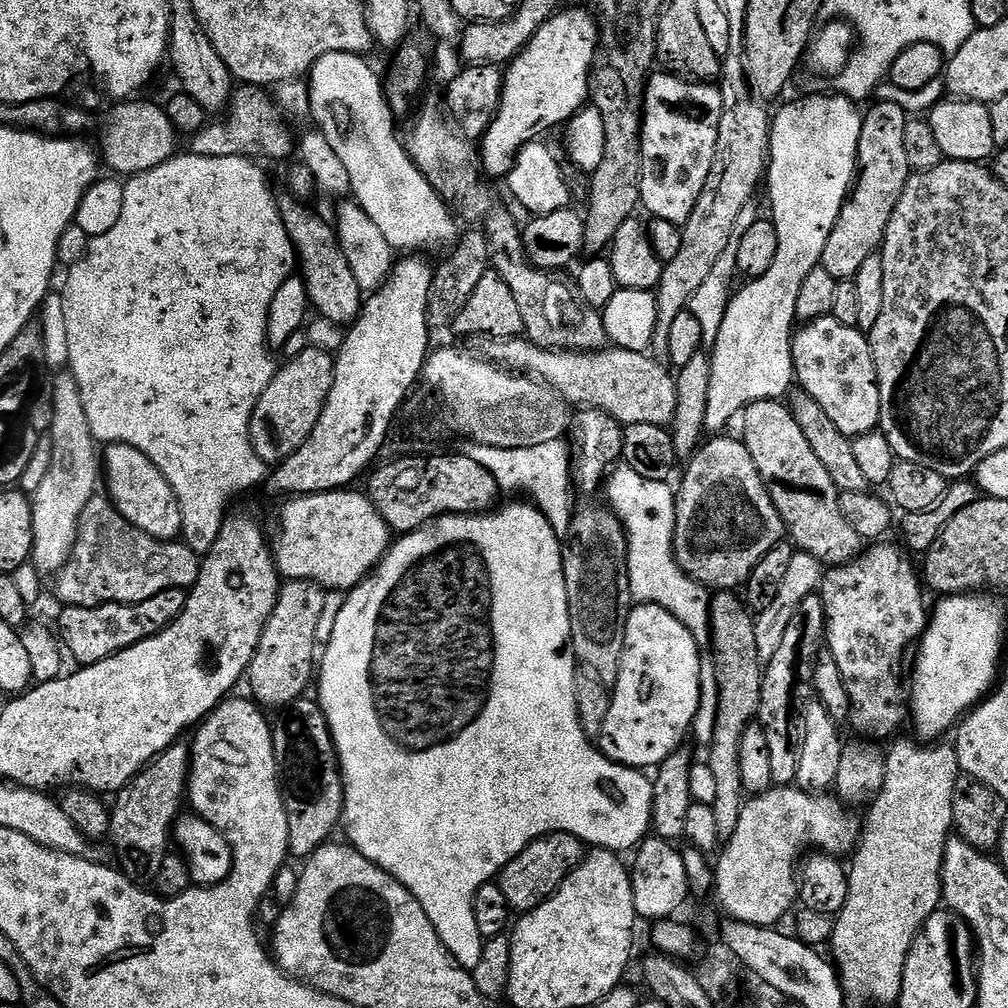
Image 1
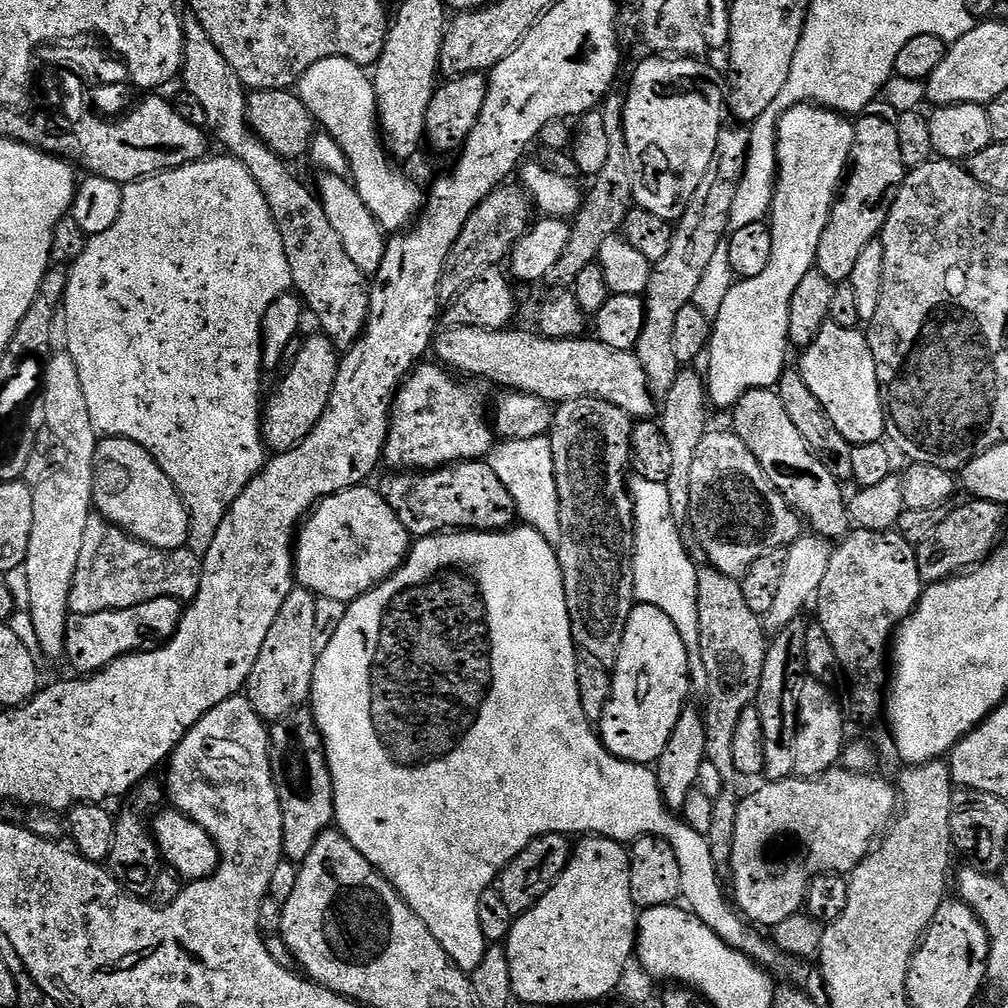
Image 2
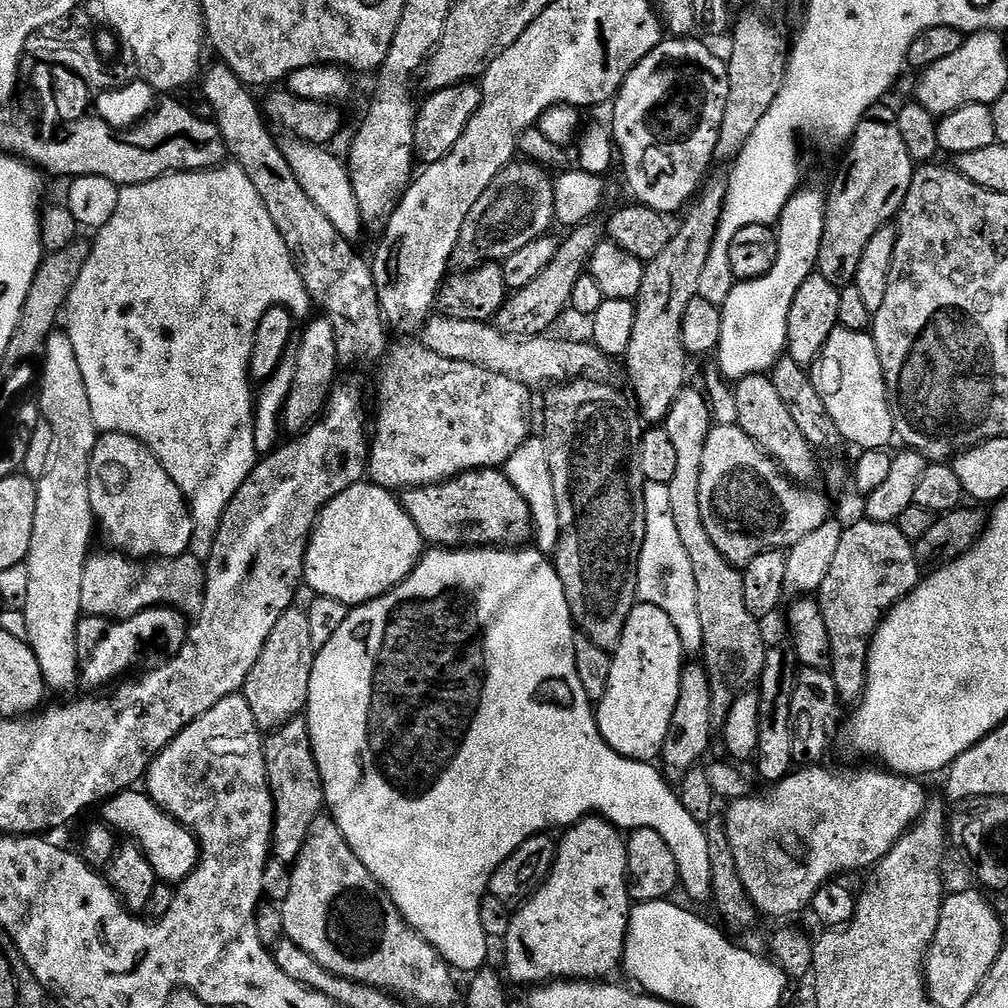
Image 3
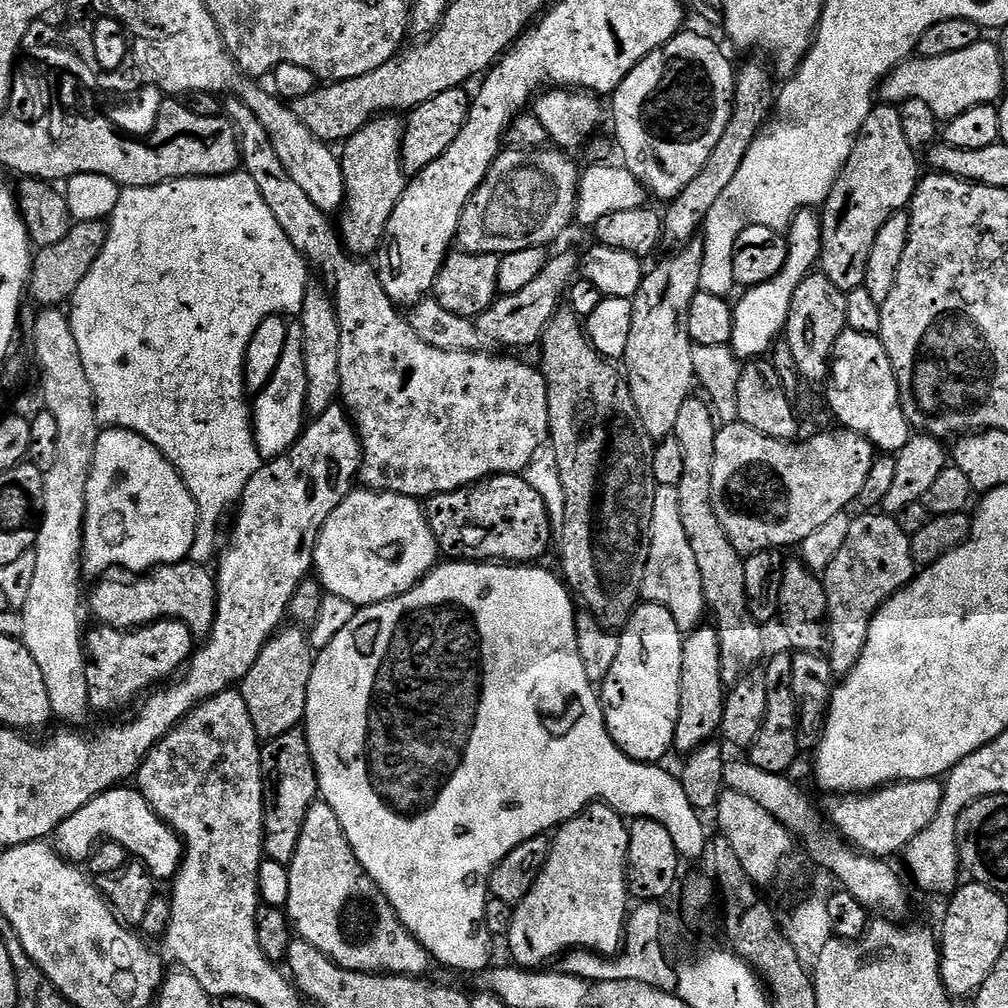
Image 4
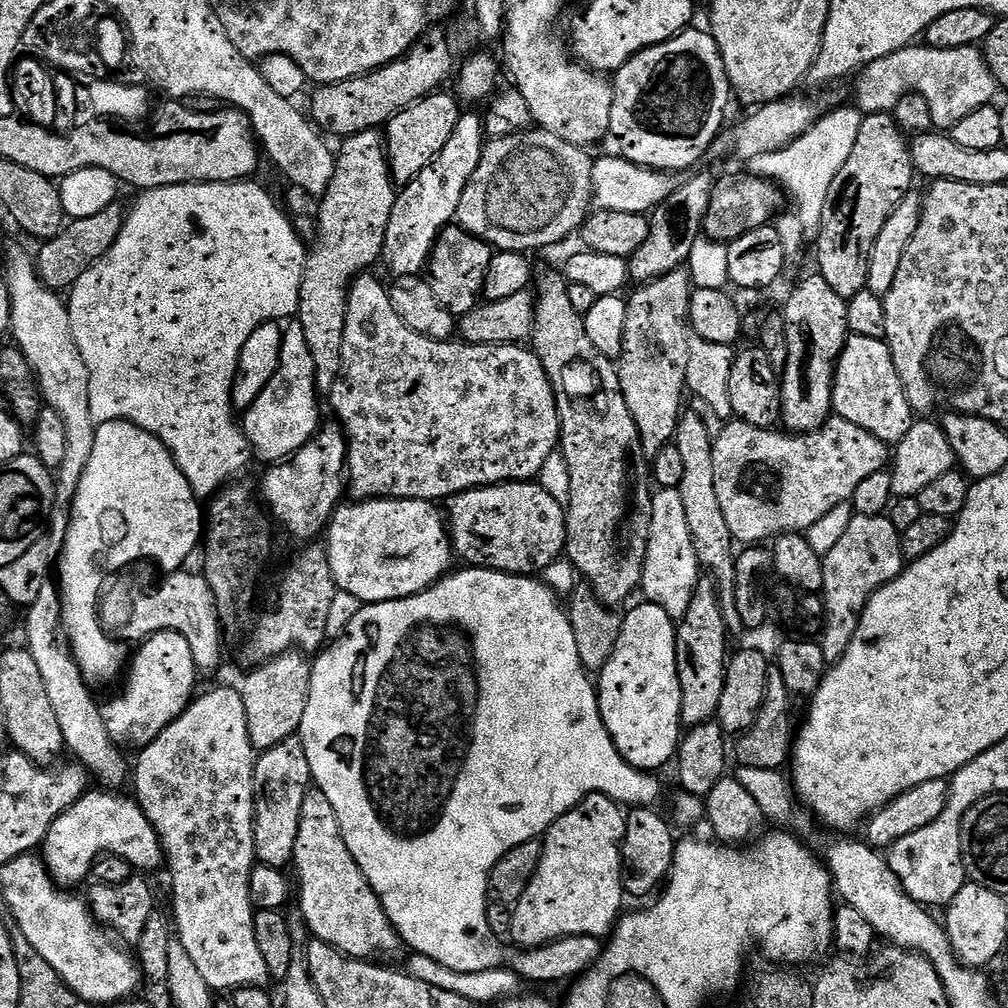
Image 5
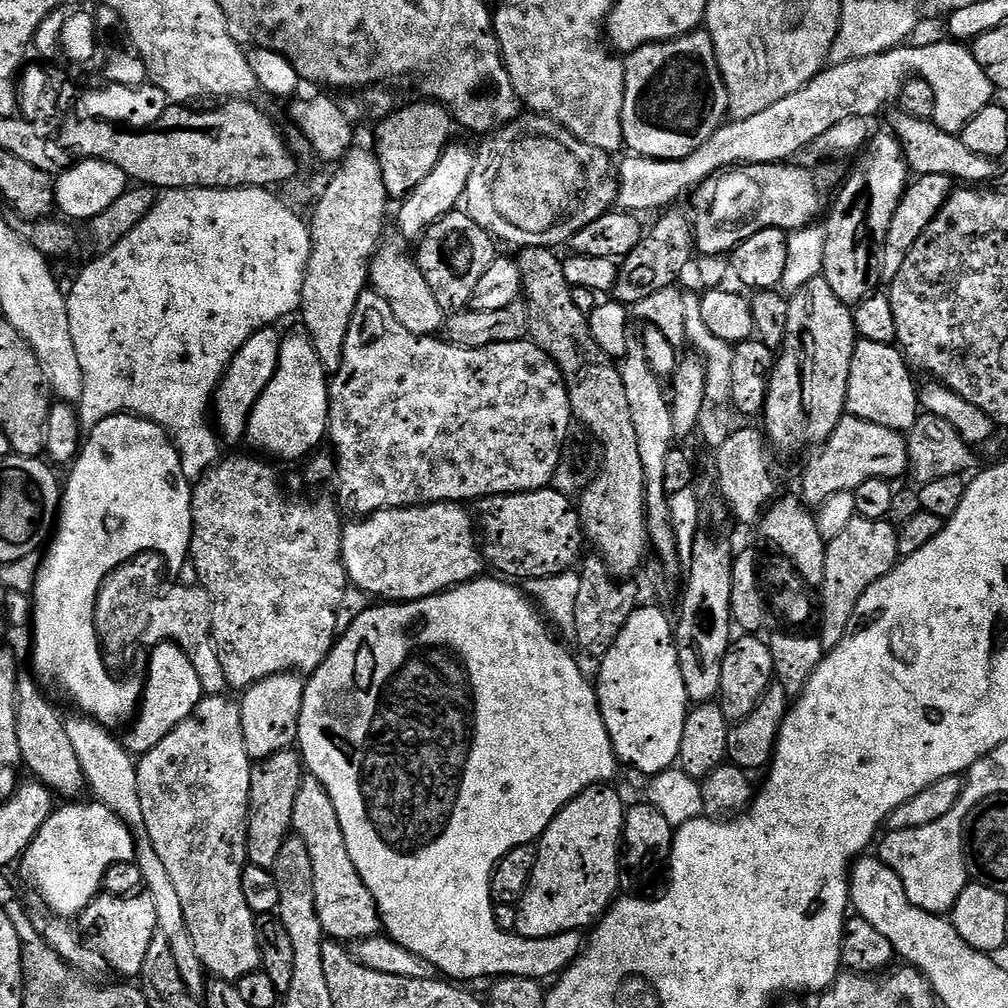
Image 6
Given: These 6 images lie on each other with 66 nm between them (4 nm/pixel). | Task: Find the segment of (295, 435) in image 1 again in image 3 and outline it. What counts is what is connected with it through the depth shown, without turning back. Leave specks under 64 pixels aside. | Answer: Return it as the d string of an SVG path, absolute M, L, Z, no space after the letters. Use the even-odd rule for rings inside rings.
M320 314L308 320L300 332L301 342L297 350L297 374L294 376L293 388L286 398L282 428L285 433L303 434L320 419L332 390L337 383L336 371L342 368L338 354L338 342L334 338L334 326L330 326L328 317Z

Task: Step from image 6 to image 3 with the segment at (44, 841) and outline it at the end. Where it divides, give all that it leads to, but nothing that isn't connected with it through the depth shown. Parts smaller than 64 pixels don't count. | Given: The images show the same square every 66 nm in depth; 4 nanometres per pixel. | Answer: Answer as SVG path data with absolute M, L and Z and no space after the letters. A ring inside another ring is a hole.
M140 790L120 792L111 800L105 800L102 805L102 811L104 811L103 823L117 833L122 834L122 832L125 832L128 835L125 837L134 838L135 843L139 844L146 856L150 858L150 864L154 866L156 871L157 881L178 886L183 880L190 878L190 874L198 866L200 862L200 844L196 840L194 833L186 826L182 826L170 814L163 812L143 791L136 791Z

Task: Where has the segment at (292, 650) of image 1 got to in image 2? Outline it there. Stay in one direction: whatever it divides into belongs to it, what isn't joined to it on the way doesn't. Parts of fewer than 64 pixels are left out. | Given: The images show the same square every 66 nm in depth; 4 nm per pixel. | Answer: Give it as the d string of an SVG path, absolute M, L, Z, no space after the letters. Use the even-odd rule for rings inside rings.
M293 587L292 592L282 602L266 642L262 642L262 651L246 685L246 695L250 706L265 722L275 722L286 718L295 708L303 708L309 703L314 682L317 653L314 650L314 622L318 615L316 605L318 597L307 588Z

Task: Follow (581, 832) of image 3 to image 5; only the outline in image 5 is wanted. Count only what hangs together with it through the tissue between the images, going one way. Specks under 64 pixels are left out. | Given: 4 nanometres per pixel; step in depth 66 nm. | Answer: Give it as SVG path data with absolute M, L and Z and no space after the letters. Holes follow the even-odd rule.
M600 792L587 796L548 827L542 837L542 862L534 878L530 878L526 894L512 908L512 940L520 943L517 945L521 949L541 948L567 936L604 938L611 933L622 915L620 907L626 901L626 869L622 859L625 834L625 809Z

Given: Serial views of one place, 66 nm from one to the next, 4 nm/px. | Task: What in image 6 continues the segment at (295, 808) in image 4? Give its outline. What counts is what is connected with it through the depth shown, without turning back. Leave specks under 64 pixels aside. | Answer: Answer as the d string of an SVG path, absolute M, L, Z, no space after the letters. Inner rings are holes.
M296 750L279 752L253 763L248 803L248 863L254 867L275 869L278 854L292 832L294 801L306 775L303 759Z

